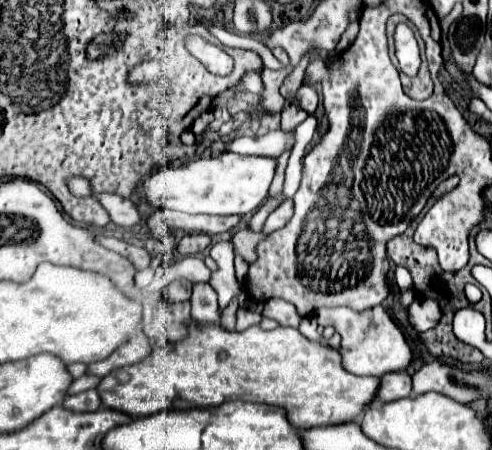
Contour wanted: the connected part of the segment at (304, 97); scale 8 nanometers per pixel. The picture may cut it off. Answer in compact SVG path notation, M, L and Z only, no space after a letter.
M301 86L299 92L297 92L297 100L301 104L301 108L307 112L307 114L313 114L317 104L319 104L319 94L315 88L311 86Z

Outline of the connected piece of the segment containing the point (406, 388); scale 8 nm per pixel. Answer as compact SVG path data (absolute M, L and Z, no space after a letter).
M389 372L381 376L381 394L377 396L377 402L393 402L399 398L411 396L413 386L411 386L411 376L403 372Z

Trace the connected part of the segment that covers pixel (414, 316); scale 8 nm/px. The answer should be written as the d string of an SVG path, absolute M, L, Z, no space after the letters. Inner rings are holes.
M415 298L409 306L409 322L419 330L427 332L441 320L441 306L433 298Z

